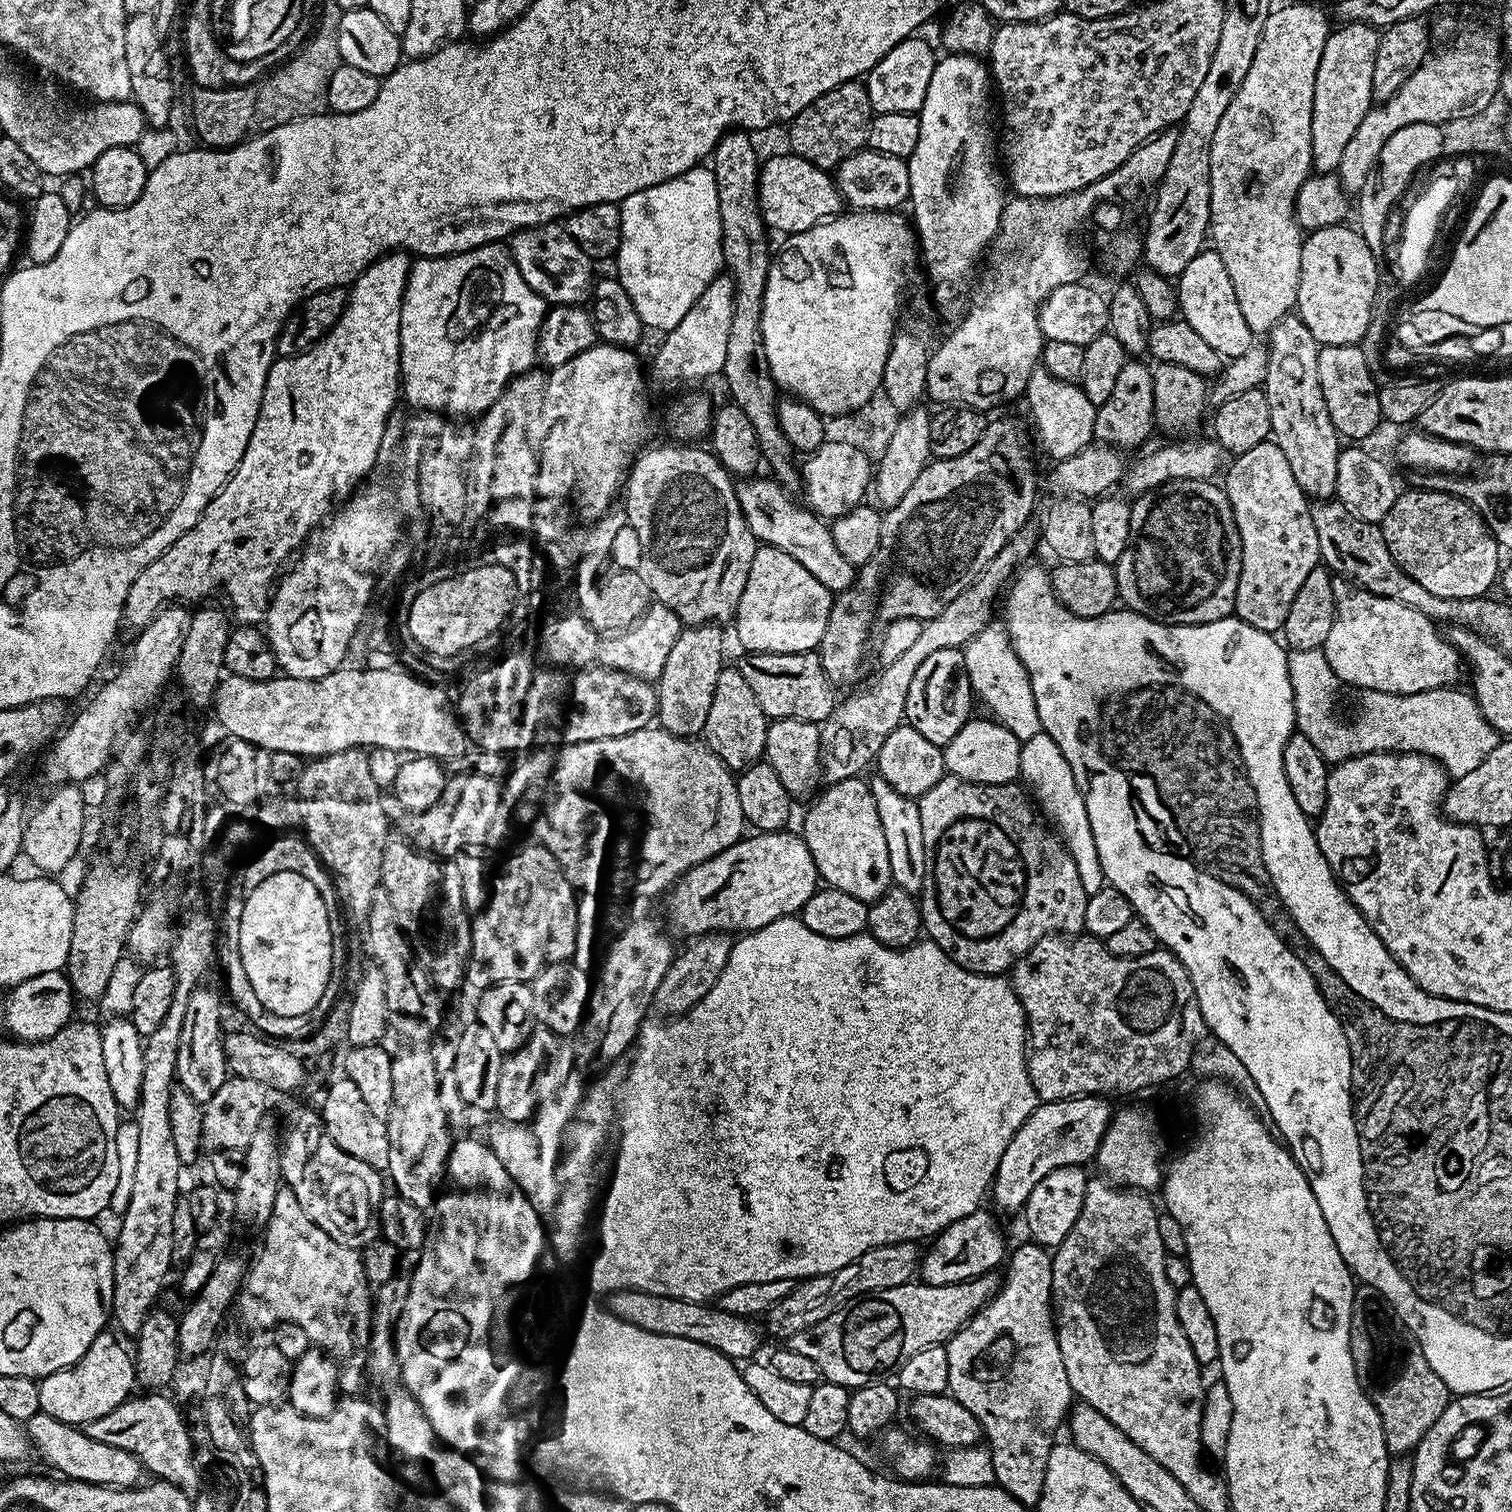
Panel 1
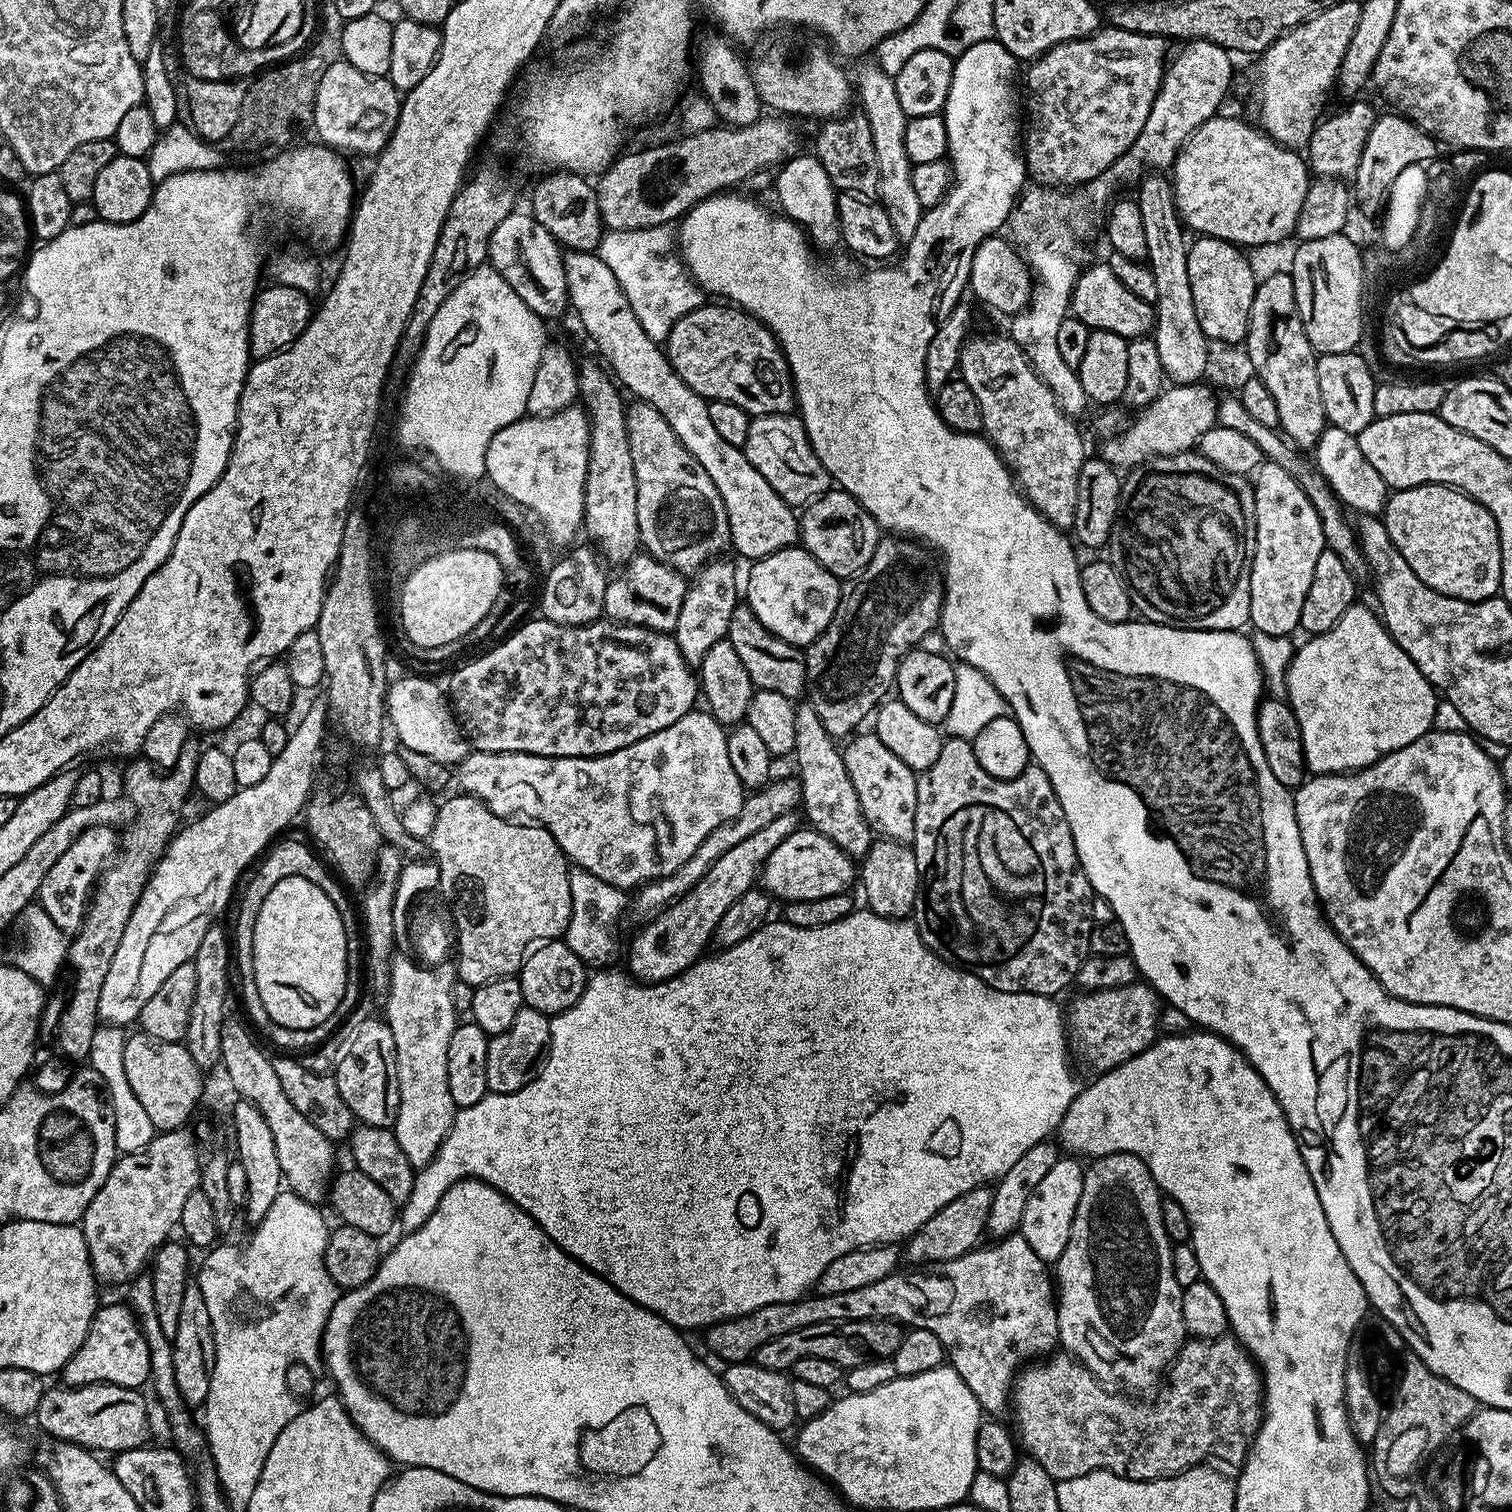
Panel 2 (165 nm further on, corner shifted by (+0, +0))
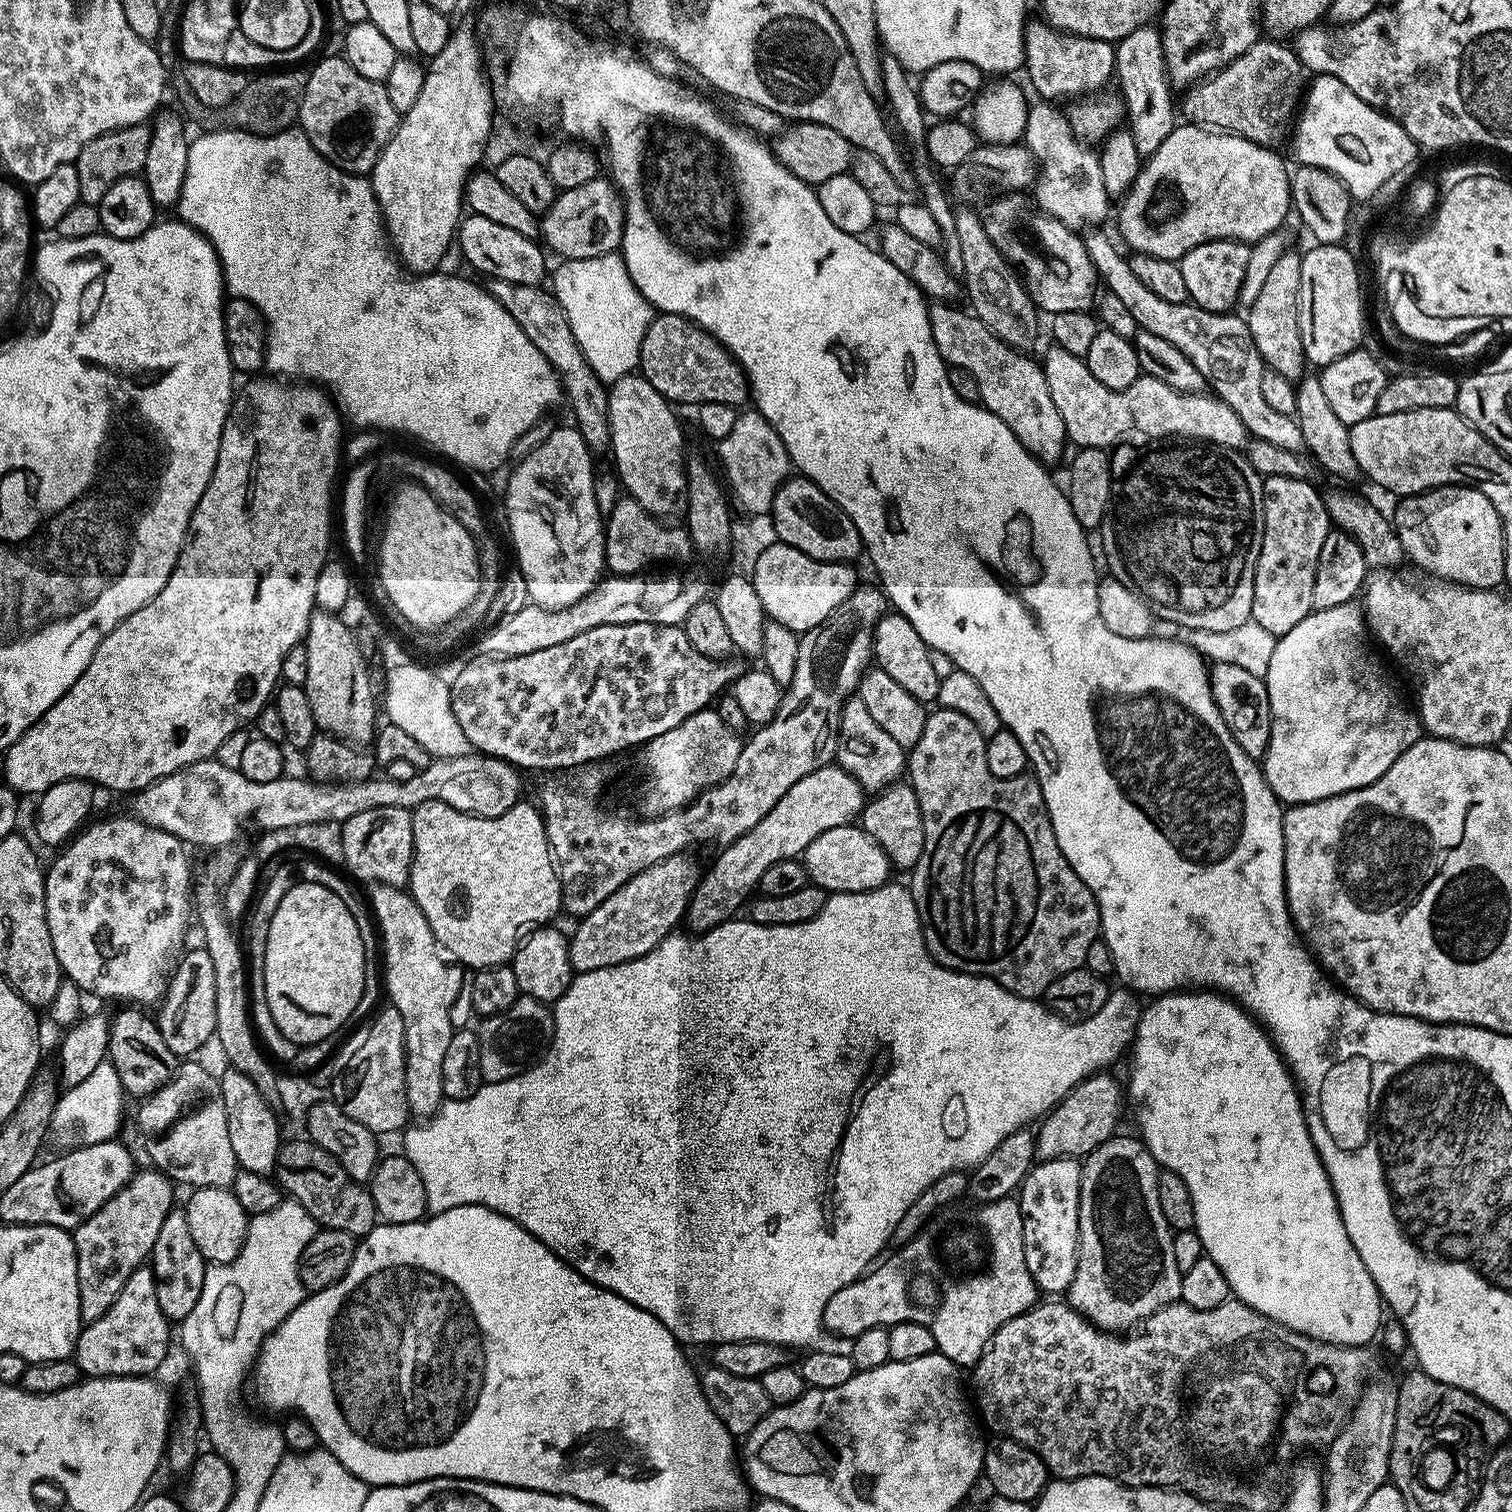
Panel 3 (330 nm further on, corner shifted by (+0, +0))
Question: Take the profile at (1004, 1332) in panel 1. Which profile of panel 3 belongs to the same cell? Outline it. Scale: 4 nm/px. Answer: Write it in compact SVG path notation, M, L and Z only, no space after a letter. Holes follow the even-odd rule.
M1016 1198L1006 1200L995 1200L989 1204L980 1204L972 1206L969 1212L963 1212L963 1207L953 1206L945 1208L944 1211L936 1213L929 1220L928 1225L915 1236L908 1244L901 1244L895 1249L889 1260L881 1259L867 1274L854 1281L850 1286L846 1286L842 1290L838 1290L838 1294L834 1294L834 1298L830 1298L830 1302L824 1307L824 1326L830 1333L836 1336L845 1336L851 1338L862 1334L862 1330L870 1330L871 1328L879 1328L881 1326L891 1326L901 1324L902 1322L918 1322L922 1326L926 1326L926 1330L930 1330L930 1334L934 1334L934 1342L937 1349L946 1358L950 1358L957 1366L975 1366L980 1361L980 1356L984 1353L992 1335L1006 1322L1010 1322L1010 1318L1018 1318L1018 1314L1029 1312L1031 1308L1037 1307L1038 1289L1034 1278L1030 1274L1030 1270L1026 1266L1026 1250L1024 1249L1024 1223L1022 1222L1022 1214L1020 1213L1020 1201Z

